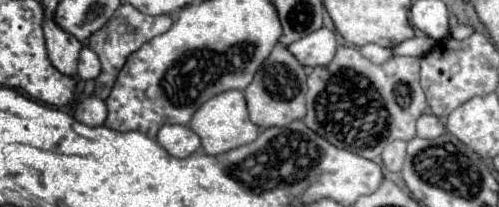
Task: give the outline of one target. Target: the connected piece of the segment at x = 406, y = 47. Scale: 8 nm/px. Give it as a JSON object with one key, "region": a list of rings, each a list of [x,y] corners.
{"region":[[[415,36],[411,40],[405,40],[401,42],[399,46],[393,48],[395,54],[401,54],[401,56],[423,56],[425,52],[429,52],[431,48],[435,46],[435,40],[429,38],[429,36]]]}

